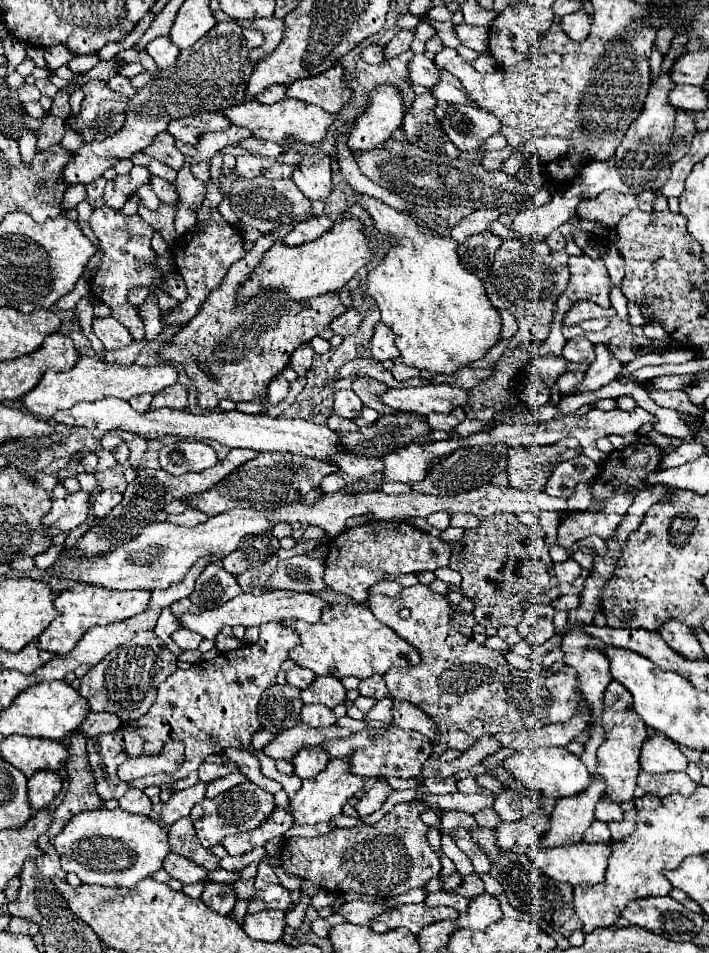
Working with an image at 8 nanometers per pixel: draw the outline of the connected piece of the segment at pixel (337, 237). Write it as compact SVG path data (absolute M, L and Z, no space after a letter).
M347 214L321 238L305 242L303 246L275 244L265 254L253 278L247 280L245 286L239 290L239 298L249 300L251 294L257 292L257 288L281 288L281 290L287 290L287 294L291 294L291 298L295 300L335 292L335 290L341 290L357 274L359 268L369 264L373 256L375 254L369 244L369 236L365 232L363 222Z

